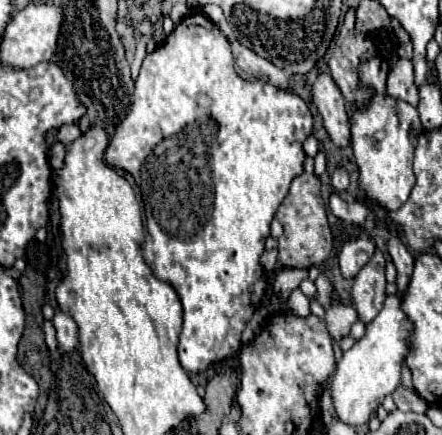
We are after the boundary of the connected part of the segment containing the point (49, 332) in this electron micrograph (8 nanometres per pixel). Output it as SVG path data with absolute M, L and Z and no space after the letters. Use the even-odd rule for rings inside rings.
M44 320L43 331L48 348L51 351L55 350L57 348L56 331L51 320Z

